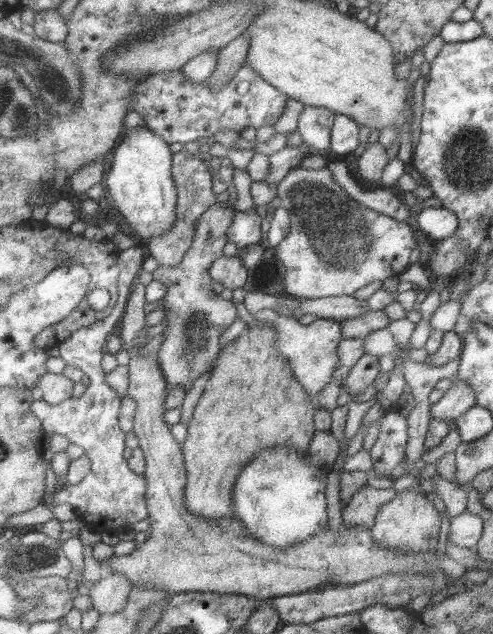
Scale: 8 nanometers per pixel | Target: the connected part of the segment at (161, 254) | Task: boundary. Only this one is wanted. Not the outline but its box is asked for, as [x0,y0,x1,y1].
[147,149,218,267]

